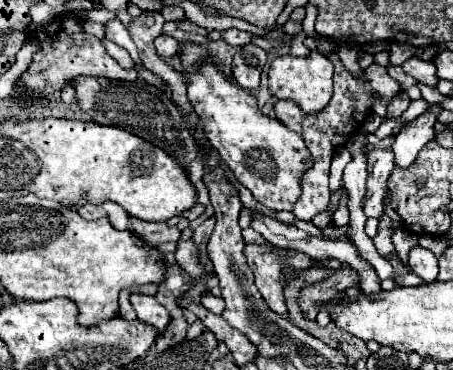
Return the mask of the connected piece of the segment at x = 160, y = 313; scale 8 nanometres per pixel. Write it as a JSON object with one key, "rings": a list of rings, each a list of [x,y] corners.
{"rings":[[[134,292],[130,296],[130,304],[134,306],[140,322],[150,324],[158,332],[162,332],[168,326],[170,314],[168,314],[168,310],[164,306],[158,304],[158,300],[154,296],[144,296],[144,294],[136,294]]]}

